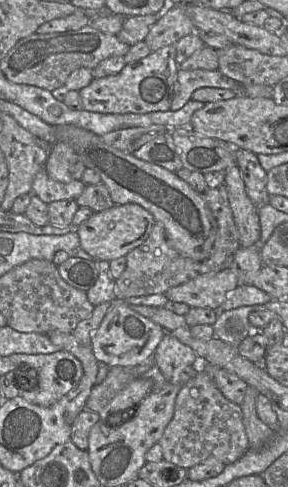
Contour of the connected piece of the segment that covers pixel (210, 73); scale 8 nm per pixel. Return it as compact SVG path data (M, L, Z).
M182 70L177 72L177 81L174 85L174 95L171 102L171 111L178 111L190 99L194 91L200 88L221 88L241 92L241 85L234 79L217 70Z

